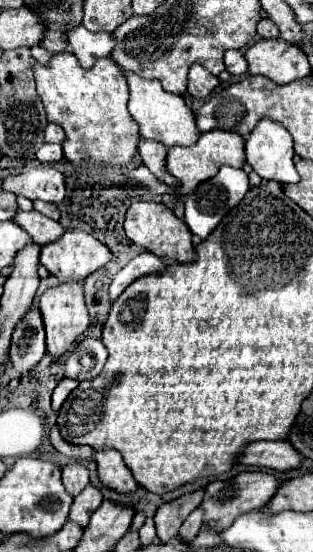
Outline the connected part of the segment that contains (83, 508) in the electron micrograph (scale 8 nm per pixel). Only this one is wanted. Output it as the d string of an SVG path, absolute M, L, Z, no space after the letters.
M87 486L71 504L71 512L69 512L69 520L75 522L77 526L85 528L89 524L89 518L91 514L101 506L103 502L103 496L101 492L95 488L95 486Z

